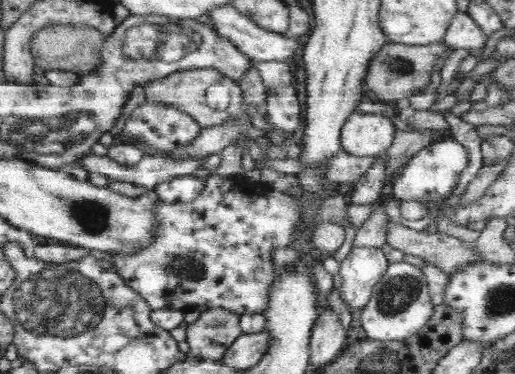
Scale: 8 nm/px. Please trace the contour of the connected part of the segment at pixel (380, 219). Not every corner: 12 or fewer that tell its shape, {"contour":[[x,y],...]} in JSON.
{"contour":[[383,201],[356,230],[354,248],[381,248],[386,244]]}

